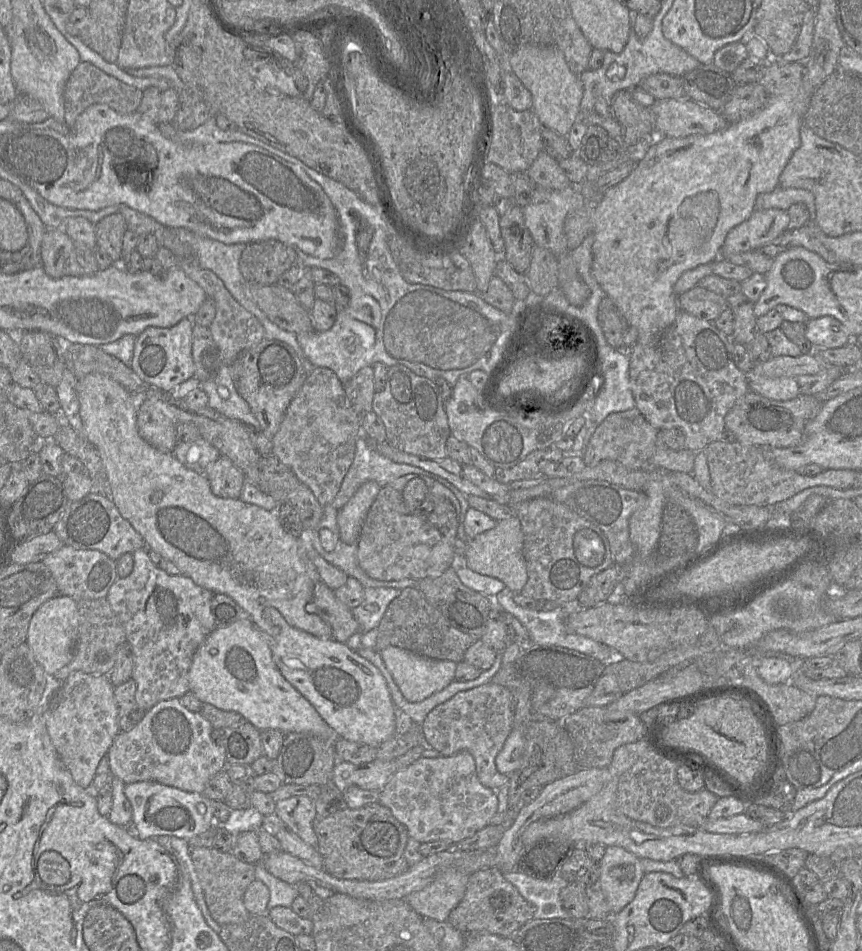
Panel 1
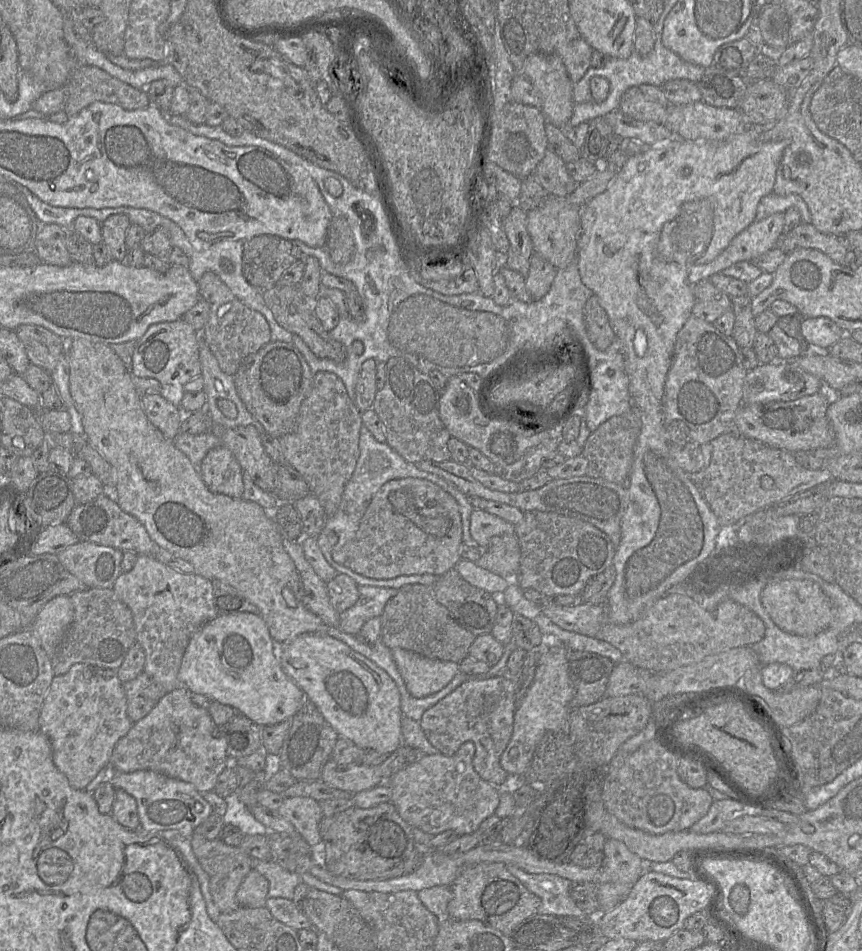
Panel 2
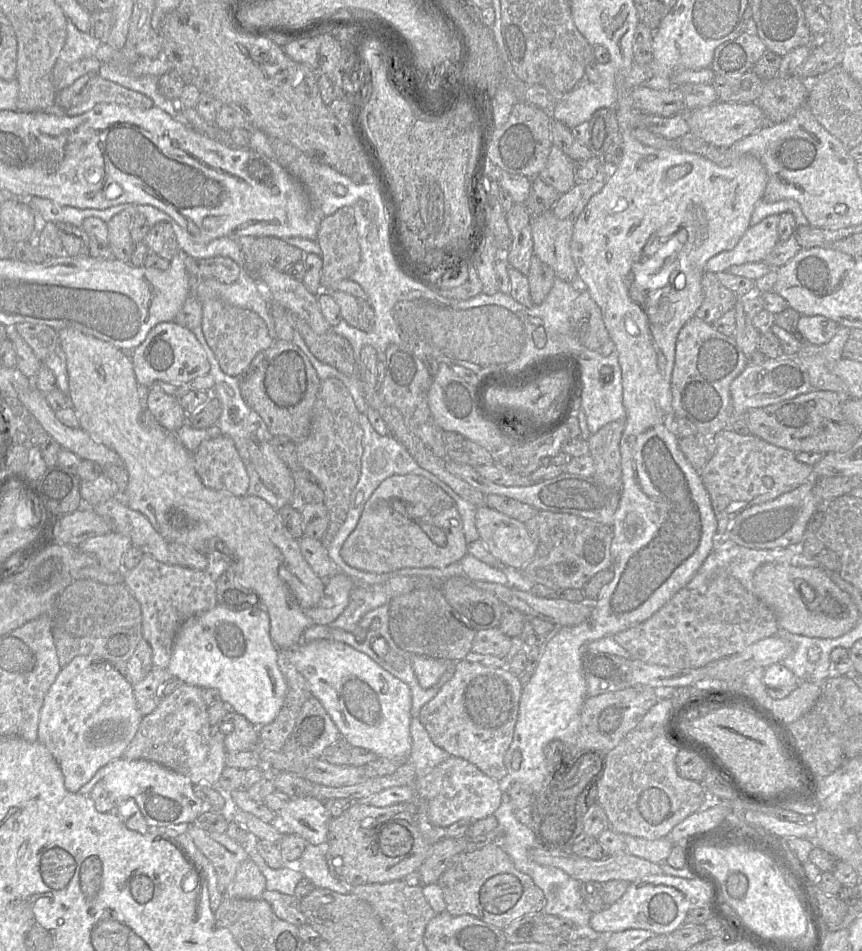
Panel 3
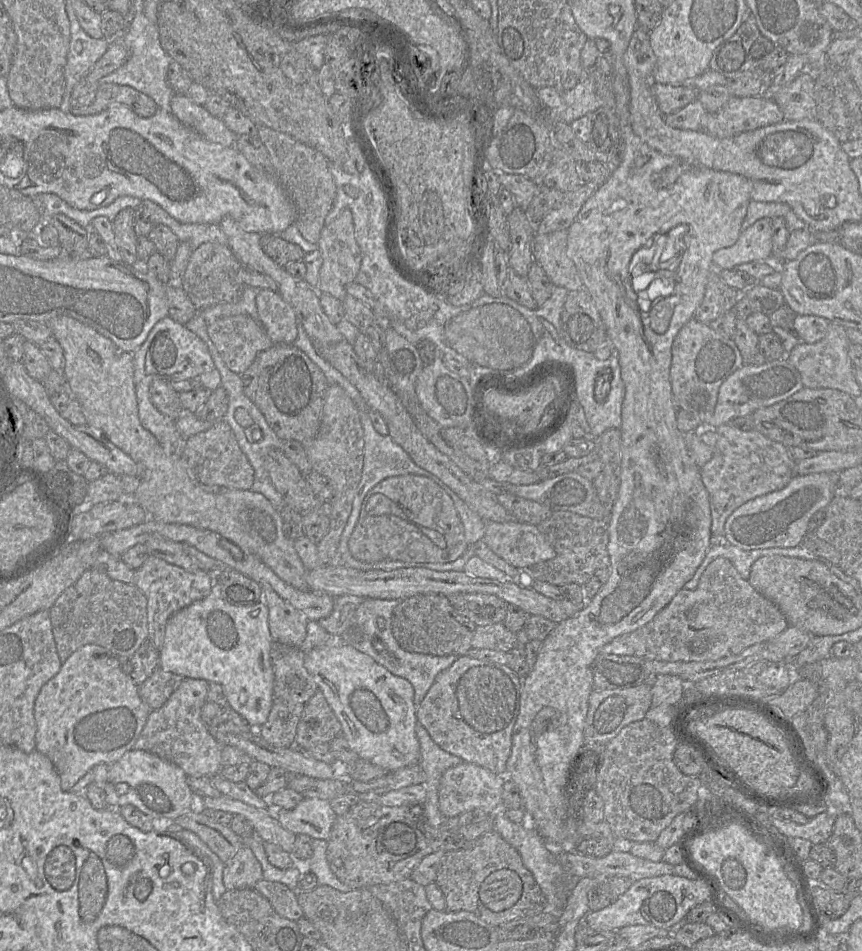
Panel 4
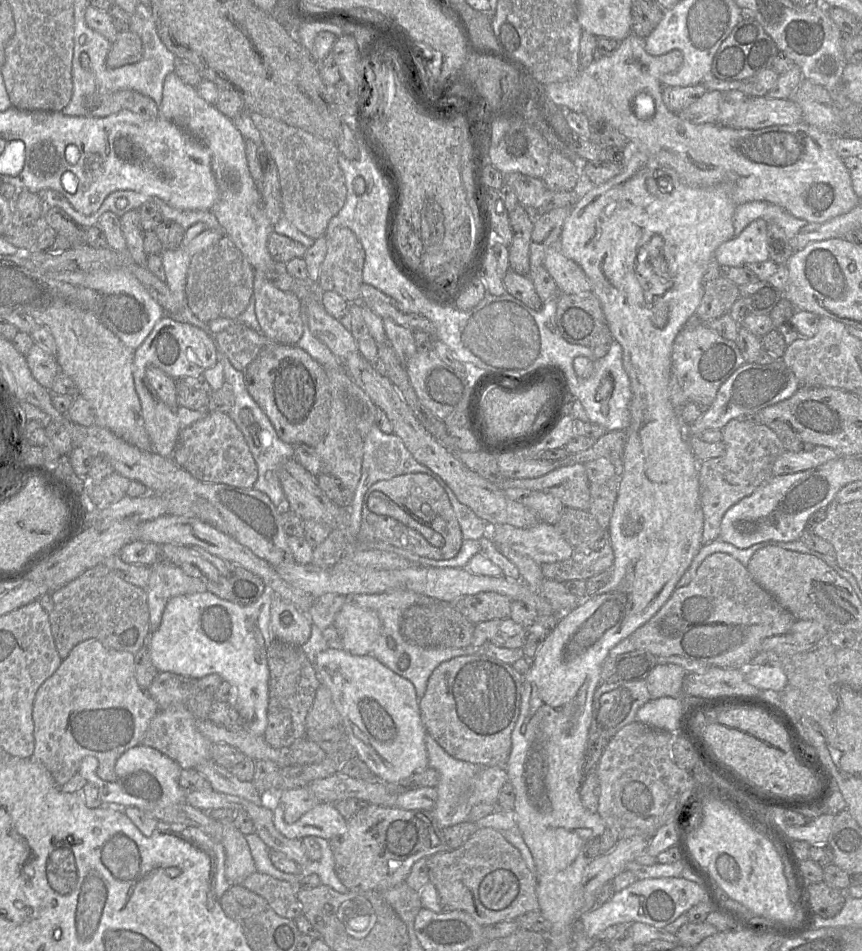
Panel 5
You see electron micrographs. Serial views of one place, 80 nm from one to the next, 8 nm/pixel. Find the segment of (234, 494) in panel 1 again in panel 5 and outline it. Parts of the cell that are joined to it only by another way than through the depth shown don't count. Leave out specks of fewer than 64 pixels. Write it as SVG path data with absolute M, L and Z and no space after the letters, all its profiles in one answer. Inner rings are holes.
M206 412L204 418L180 430L172 458L178 466L205 483L253 488L258 476L247 442L228 413Z

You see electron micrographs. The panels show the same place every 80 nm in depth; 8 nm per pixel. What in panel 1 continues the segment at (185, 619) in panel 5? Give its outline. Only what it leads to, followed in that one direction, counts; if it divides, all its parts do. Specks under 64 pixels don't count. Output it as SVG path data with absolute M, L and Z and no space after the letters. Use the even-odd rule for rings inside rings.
M251 619L215 629L193 656L190 691L203 703L239 713L259 731L305 732L335 744L339 739L337 732L281 674L273 660L272 640L255 627Z

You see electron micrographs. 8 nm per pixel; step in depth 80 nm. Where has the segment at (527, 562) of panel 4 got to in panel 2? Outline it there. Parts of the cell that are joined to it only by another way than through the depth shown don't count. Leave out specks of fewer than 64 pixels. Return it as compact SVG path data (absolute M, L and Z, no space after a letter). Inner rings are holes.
M473 509L471 513L470 534L481 549L487 548L493 537L516 535L513 524L479 509Z

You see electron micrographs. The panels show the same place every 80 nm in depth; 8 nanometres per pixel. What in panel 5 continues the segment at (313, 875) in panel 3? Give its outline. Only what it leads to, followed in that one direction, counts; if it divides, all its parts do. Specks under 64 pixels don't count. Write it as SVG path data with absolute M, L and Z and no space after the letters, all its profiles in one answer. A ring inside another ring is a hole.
M315 837L315 841L321 848L322 856L317 862L309 861L306 865L301 866L301 875L316 873L320 878L321 884L329 886L342 894L350 892L336 875L334 857L329 844L330 840Z

